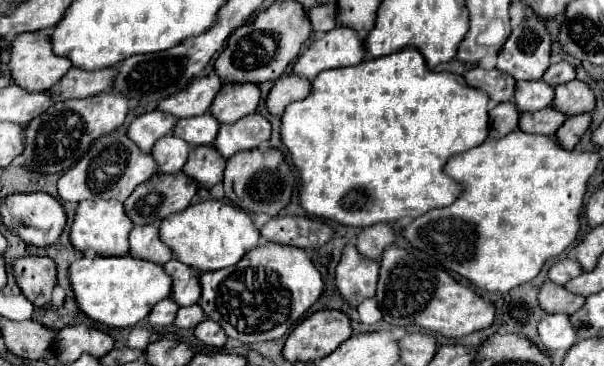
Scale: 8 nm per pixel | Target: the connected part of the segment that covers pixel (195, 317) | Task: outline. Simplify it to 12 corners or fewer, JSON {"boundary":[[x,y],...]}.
{"boundary":[[199,305],[181,307],[173,321],[175,327],[191,329],[203,321]]}

